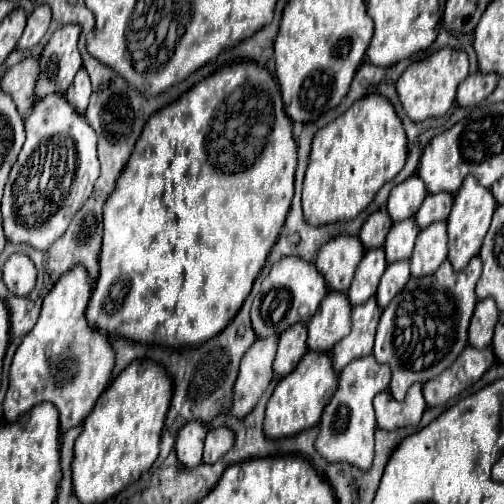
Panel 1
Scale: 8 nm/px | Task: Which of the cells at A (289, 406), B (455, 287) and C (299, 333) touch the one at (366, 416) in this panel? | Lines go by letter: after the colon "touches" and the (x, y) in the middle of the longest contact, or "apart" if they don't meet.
A: touches (330, 400)
B: touches (389, 368)
C: apart

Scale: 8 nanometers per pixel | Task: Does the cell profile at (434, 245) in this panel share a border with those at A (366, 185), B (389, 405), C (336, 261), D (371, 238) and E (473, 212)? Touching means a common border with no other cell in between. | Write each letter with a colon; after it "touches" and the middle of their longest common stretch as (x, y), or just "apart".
A: apart
B: apart
C: apart
D: apart
E: touches (447, 239)

